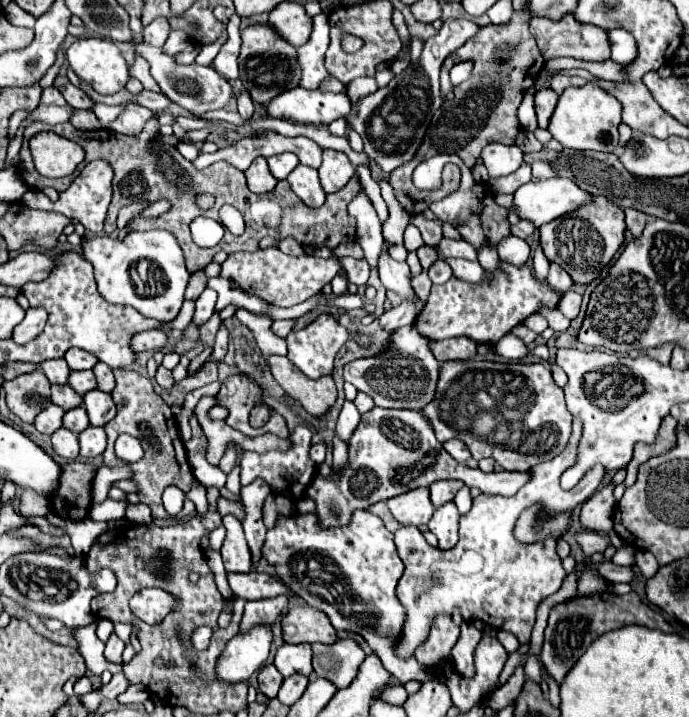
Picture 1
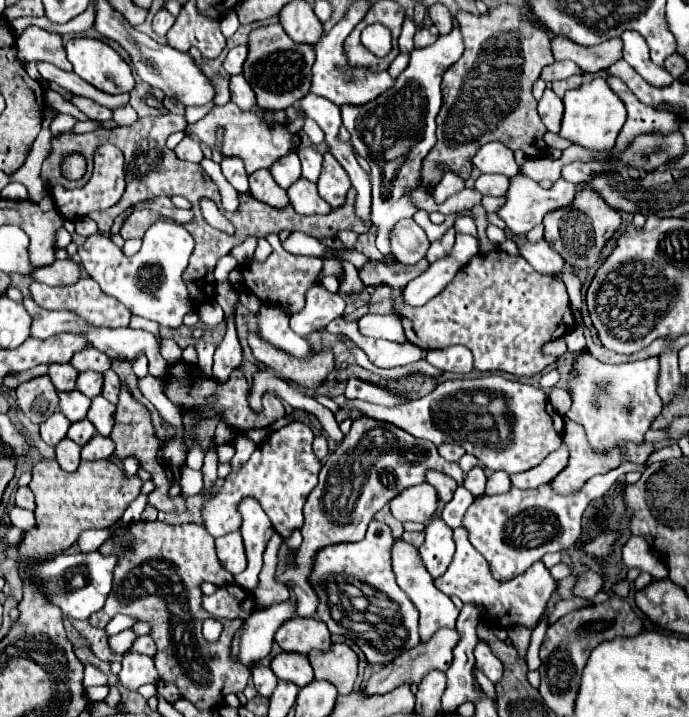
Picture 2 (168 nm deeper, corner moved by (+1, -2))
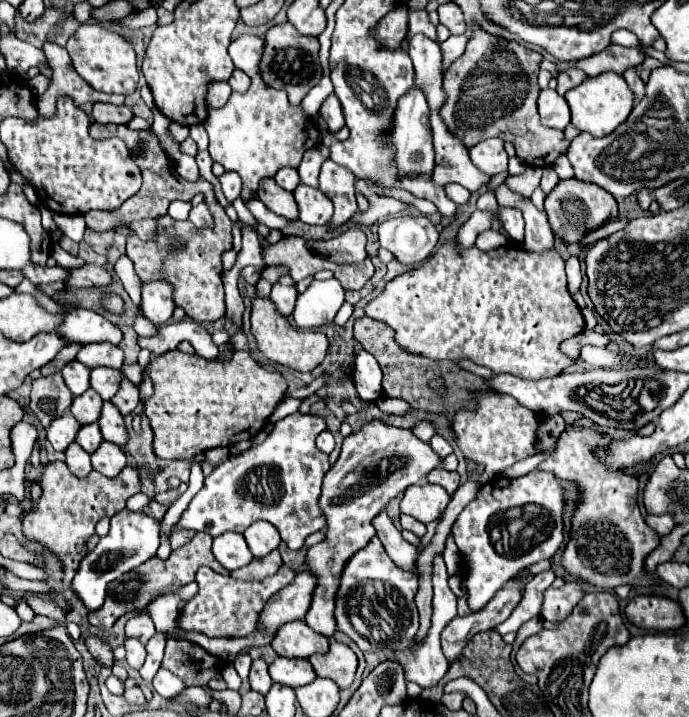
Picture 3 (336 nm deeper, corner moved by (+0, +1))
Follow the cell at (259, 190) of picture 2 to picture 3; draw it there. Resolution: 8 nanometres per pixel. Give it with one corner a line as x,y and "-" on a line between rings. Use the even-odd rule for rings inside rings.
262,178
258,186
258,198
270,208
272,212
288,218
288,220
298,220
298,208
294,202
292,192
286,192
276,184
274,178

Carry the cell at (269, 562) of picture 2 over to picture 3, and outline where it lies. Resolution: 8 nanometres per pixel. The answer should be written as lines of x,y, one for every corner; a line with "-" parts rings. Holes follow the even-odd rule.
272,550
268,556
254,558
248,566
230,572
230,576
236,580
264,580
268,576
274,576
282,564
284,562
280,556
280,550

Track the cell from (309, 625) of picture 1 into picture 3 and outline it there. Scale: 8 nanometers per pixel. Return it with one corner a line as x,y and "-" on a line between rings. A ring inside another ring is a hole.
294,620
276,632
272,648
278,652
278,656
308,658
316,652
328,652
328,638
314,632
304,620

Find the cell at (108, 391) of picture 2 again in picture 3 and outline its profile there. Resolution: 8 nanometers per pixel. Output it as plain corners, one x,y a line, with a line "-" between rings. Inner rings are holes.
122,374
122,382
120,382
120,388
118,392
110,398
112,404
122,412
122,414
132,414
138,400
140,400
140,394
138,394
138,388

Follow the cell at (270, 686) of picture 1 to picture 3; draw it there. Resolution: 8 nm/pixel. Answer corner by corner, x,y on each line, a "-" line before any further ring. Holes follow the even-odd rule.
254,660
252,668
250,668
250,686
252,690
266,694
272,686
272,680
268,676
268,664
264,660

